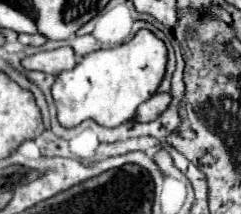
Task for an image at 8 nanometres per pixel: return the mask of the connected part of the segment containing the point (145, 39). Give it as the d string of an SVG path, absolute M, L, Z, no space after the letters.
M138 30L132 40L124 42L120 46L106 48L106 50L94 50L94 52L82 56L82 60L72 70L56 74L54 84L52 84L52 98L54 98L56 110L58 110L58 122L64 128L74 128L82 120L92 118L106 128L120 126L120 124L132 120L132 116L136 114L136 108L156 94L158 84L164 78L164 72L166 72L166 46L150 30Z

